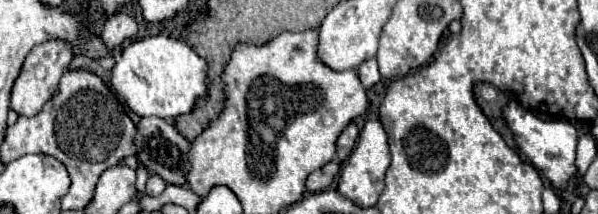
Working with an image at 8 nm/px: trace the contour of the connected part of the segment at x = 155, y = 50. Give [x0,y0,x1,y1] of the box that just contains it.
[110,36,206,120]

